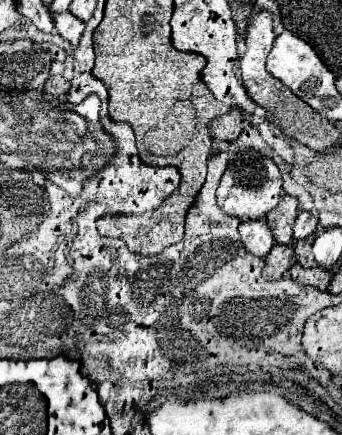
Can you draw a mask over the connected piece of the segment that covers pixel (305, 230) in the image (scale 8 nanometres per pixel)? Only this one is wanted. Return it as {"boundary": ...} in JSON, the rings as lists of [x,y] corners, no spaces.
{"boundary":[[[299,213],[299,217],[297,217],[297,221],[295,221],[295,239],[299,241],[299,239],[305,239],[305,237],[309,237],[309,235],[313,235],[315,231],[317,231],[317,227],[319,227],[319,221],[317,221],[317,217],[311,217],[309,213]]]}

